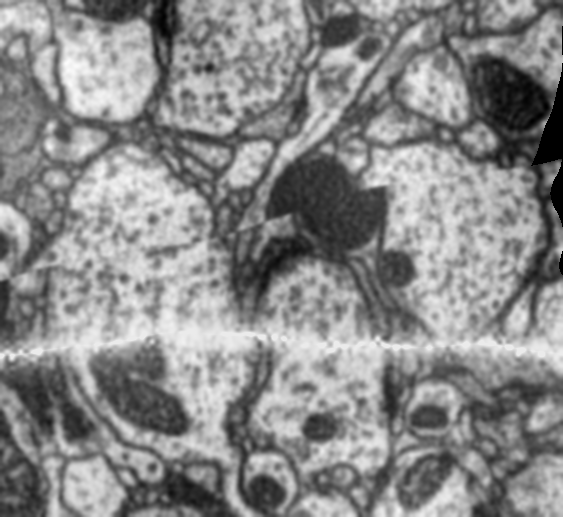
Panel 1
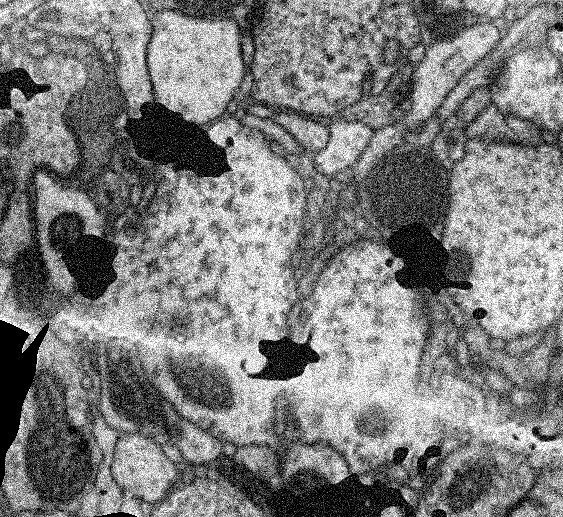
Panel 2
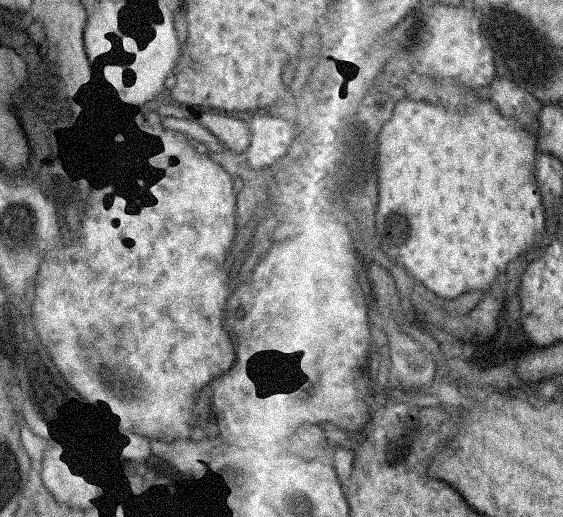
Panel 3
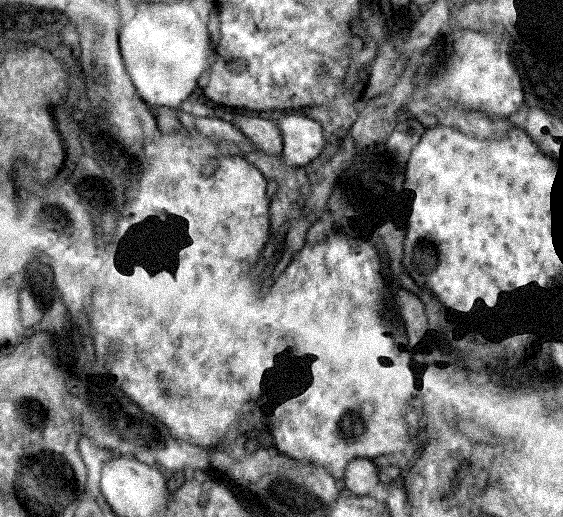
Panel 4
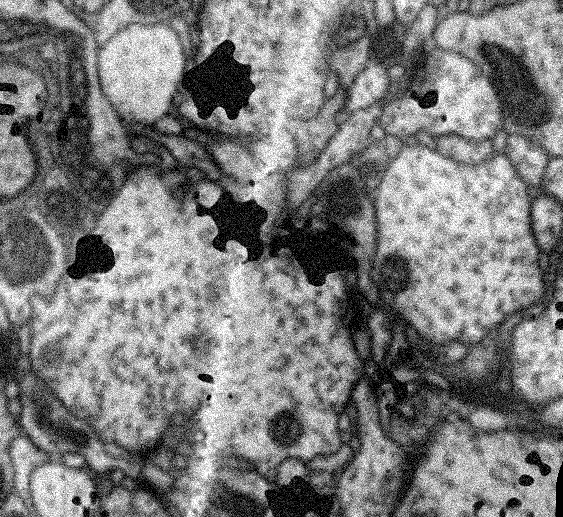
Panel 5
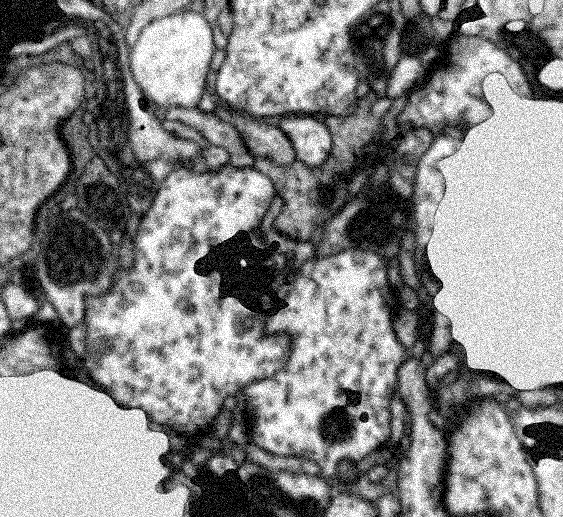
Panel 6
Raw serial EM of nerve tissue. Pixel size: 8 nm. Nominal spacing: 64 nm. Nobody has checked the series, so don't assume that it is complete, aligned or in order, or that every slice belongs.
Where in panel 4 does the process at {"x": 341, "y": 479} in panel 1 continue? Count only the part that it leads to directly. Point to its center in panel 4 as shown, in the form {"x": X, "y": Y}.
{"x": 389, "y": 474}

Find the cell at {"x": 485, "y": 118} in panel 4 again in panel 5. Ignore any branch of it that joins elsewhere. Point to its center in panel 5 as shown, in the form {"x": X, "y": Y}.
{"x": 455, "y": 147}

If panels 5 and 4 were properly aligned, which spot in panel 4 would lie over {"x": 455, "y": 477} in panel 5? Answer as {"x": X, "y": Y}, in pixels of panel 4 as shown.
{"x": 523, "y": 465}

